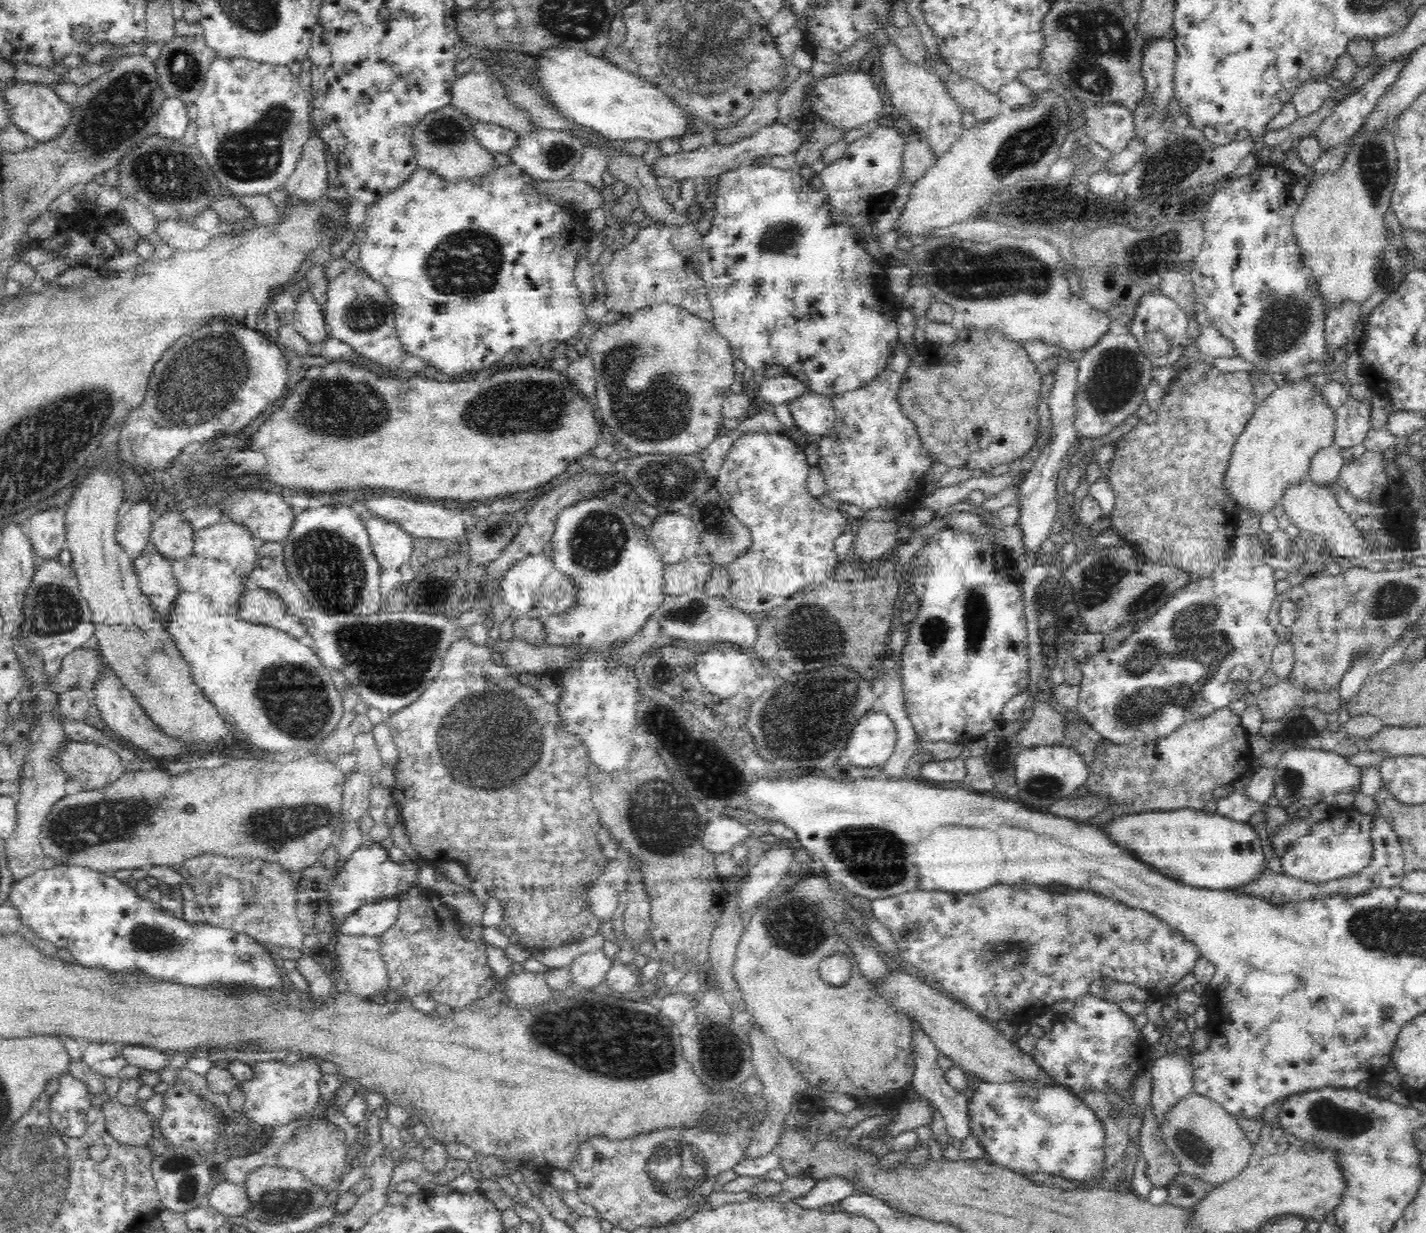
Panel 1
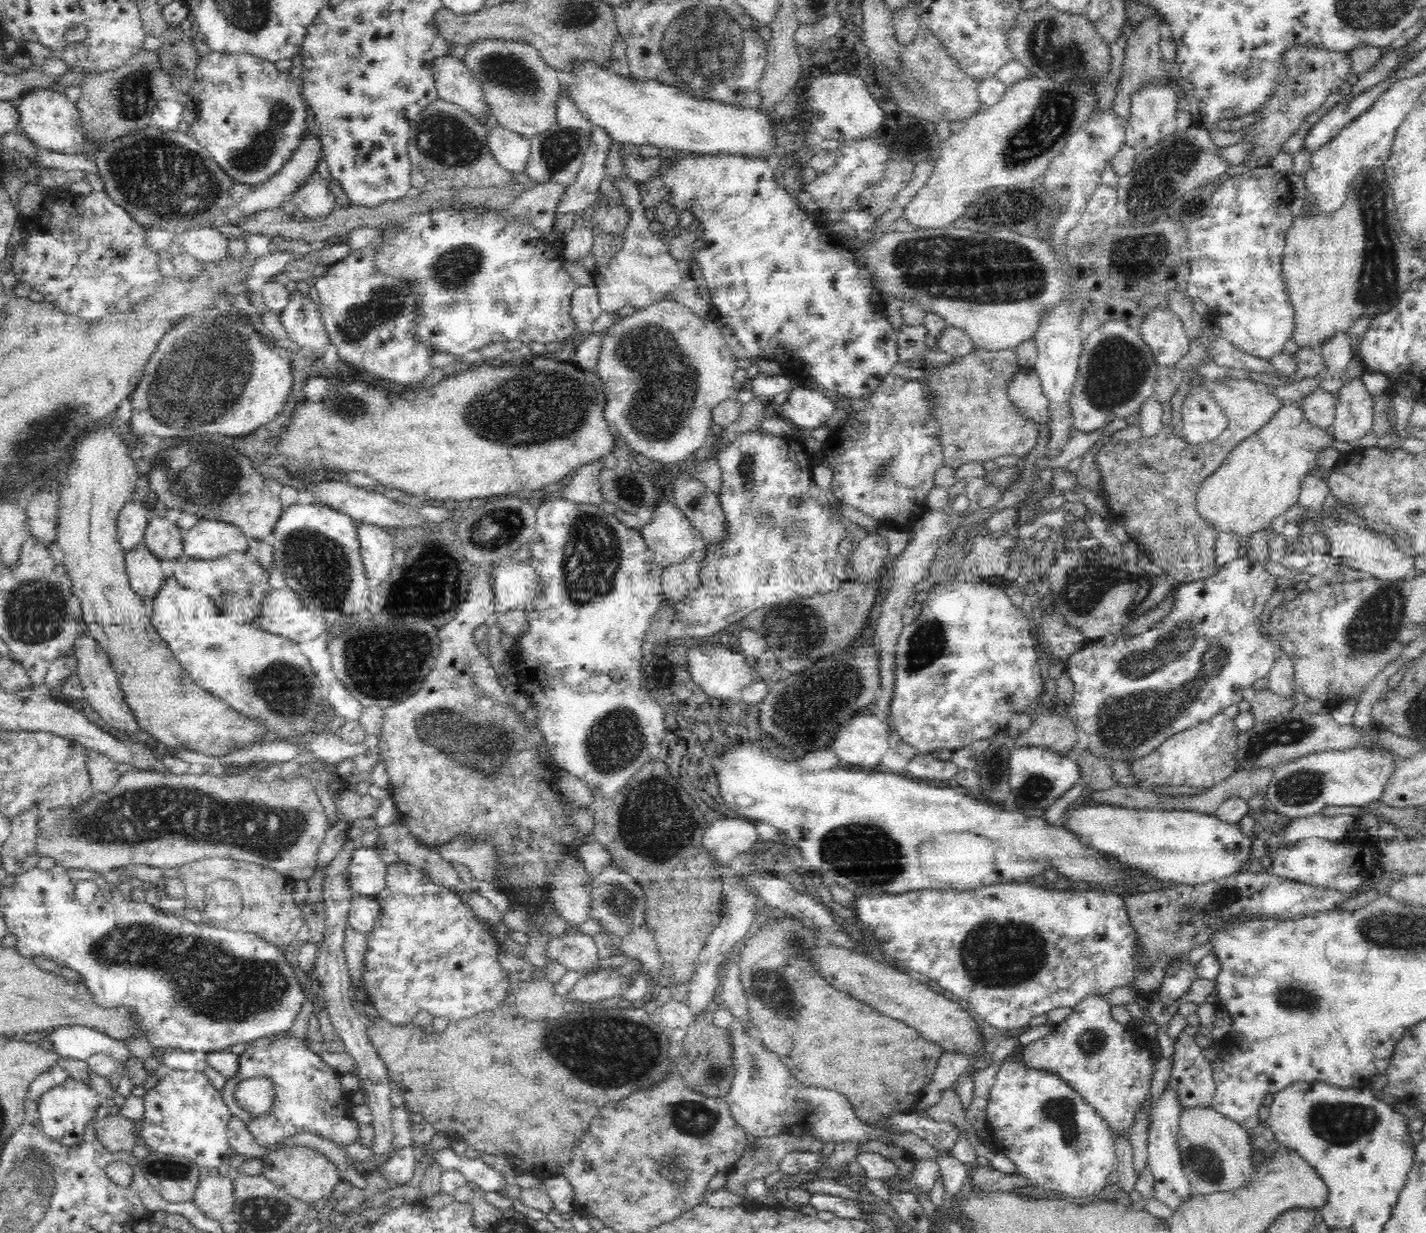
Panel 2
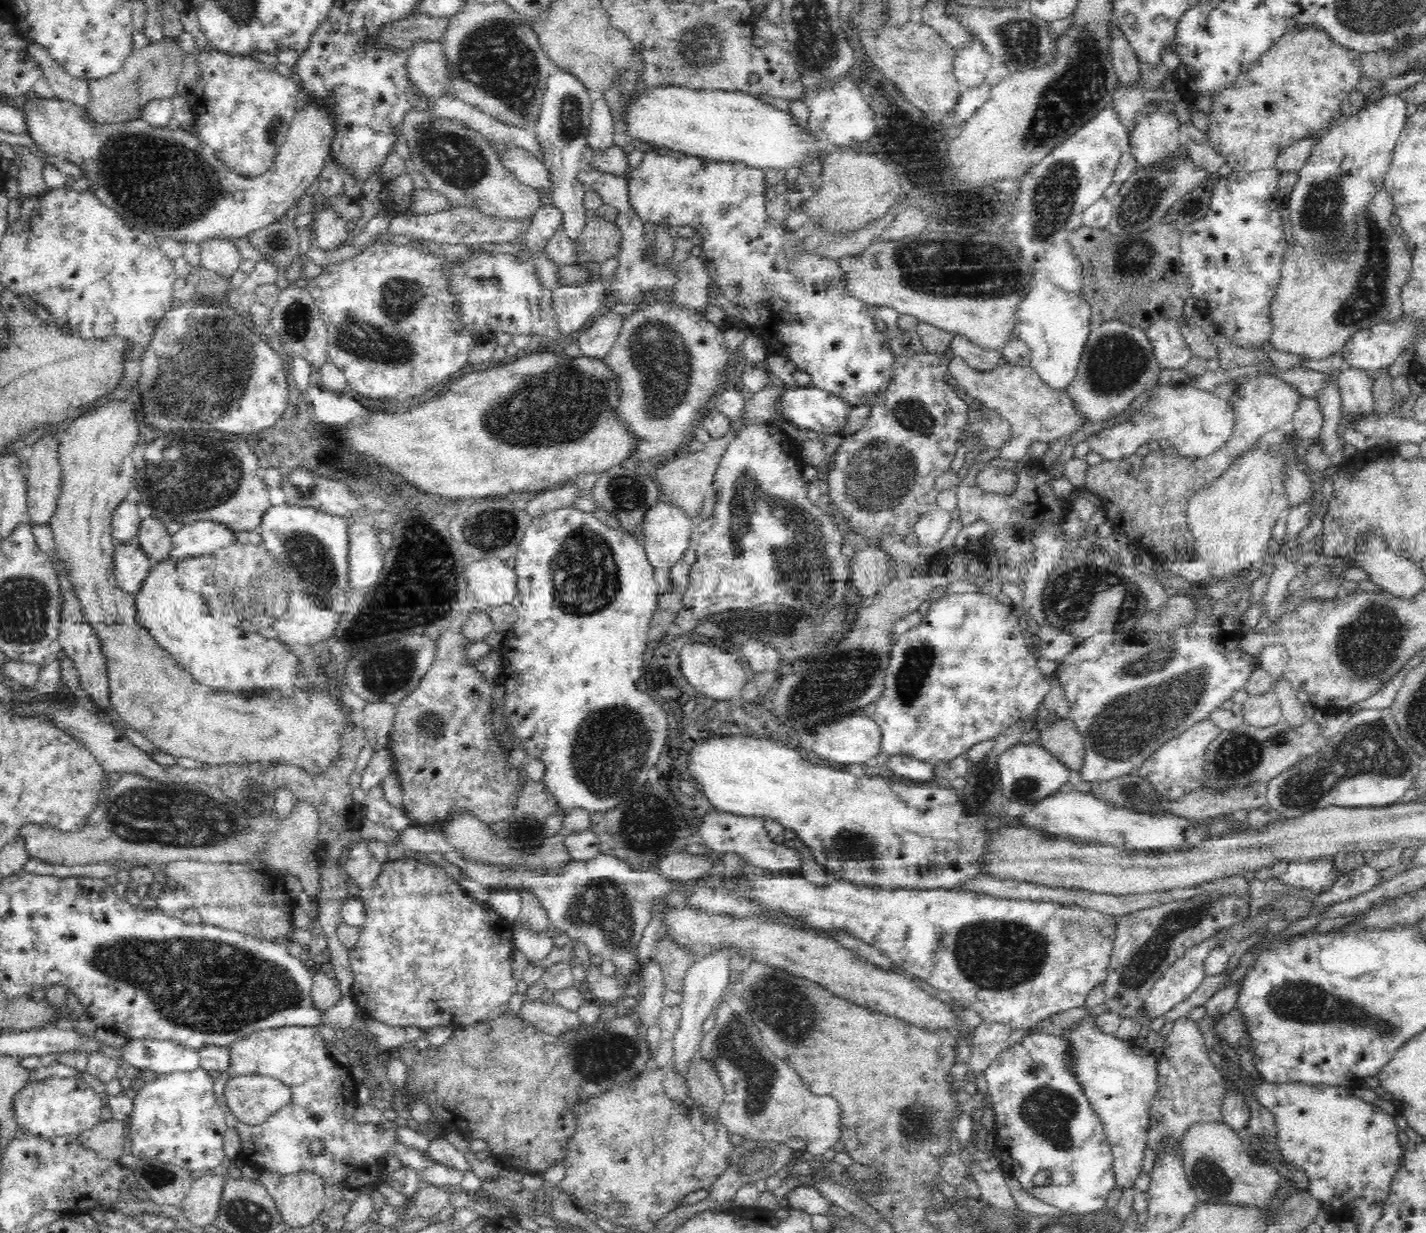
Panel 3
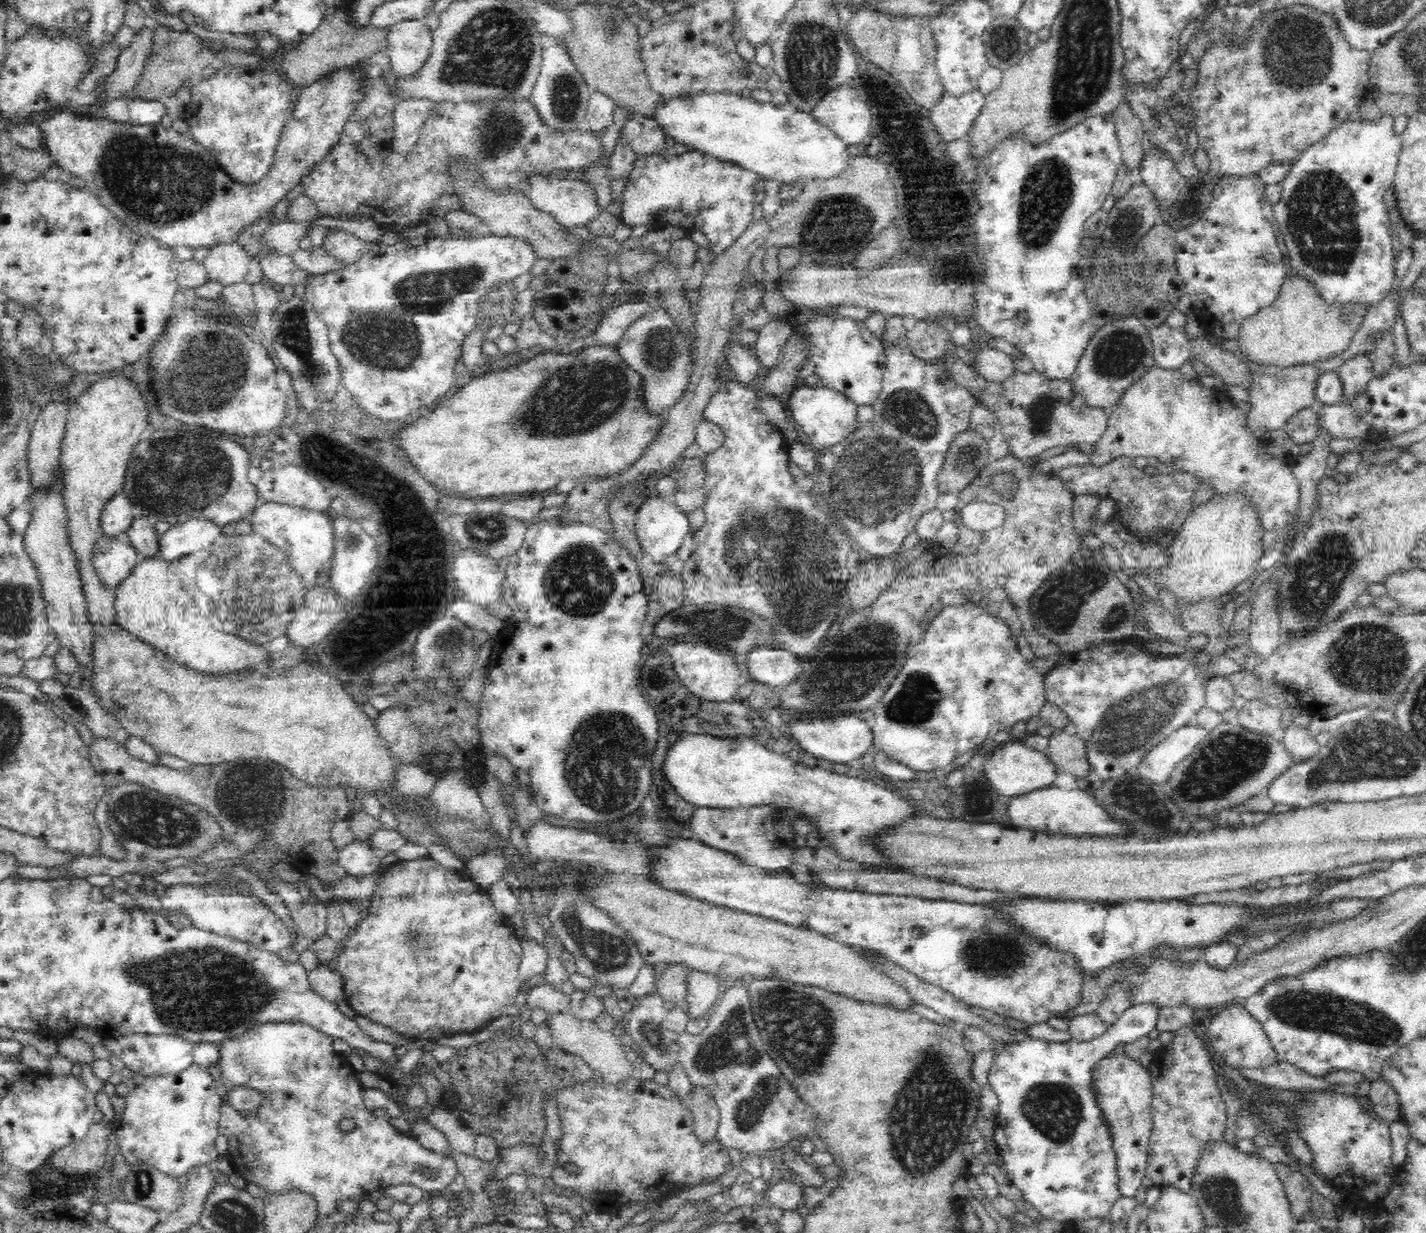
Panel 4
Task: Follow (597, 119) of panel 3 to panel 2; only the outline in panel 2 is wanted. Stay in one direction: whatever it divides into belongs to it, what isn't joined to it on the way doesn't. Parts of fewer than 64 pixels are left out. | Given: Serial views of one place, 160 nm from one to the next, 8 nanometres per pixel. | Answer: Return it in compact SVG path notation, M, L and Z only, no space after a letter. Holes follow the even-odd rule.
M600 127L590 130L589 147L580 172L562 197L556 214L576 213L603 200L600 186L604 180L604 161L611 138Z

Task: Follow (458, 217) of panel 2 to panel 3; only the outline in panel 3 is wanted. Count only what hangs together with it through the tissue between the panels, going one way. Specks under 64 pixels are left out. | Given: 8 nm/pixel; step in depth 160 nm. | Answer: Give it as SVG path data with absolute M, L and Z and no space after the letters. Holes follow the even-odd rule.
M472 250L466 258L457 258L455 256L448 256L446 257L447 261L443 264L443 268L447 270L447 273L449 274L448 277L448 290L450 292L450 295L452 295L452 298L456 300L457 304L457 316L458 321L460 321L460 325L462 325L462 328L460 328L460 332L467 334L468 336L471 336L471 338L477 343L482 342L485 340L488 340L489 338L496 337L500 334L539 334L540 336L544 337L546 340L556 340L561 336L560 326L559 326L559 319L557 316L557 313L555 312L554 306L553 306L553 290L550 290L549 288L543 288L543 285L540 282L540 279L538 279L538 267L536 267L536 263L534 259L528 258L528 259L520 259L520 256L514 255L512 253L498 253L498 254L492 254L492 252L488 252L488 250Z

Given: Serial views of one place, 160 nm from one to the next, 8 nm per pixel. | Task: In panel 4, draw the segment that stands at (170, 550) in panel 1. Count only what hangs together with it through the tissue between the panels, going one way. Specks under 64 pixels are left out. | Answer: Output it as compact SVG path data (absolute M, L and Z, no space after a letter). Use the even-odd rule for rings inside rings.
M135 517L127 535L139 552L141 560L160 557L161 535L156 532L156 528L146 517Z

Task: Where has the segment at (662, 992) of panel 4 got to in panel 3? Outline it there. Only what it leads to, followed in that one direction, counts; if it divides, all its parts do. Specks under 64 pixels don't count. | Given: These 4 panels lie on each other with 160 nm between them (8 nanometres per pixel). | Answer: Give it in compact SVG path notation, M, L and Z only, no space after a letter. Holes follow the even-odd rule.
M664 931L664 936L657 942L653 957L662 965L666 988L680 991L688 967L701 956L688 945L676 943L671 933Z

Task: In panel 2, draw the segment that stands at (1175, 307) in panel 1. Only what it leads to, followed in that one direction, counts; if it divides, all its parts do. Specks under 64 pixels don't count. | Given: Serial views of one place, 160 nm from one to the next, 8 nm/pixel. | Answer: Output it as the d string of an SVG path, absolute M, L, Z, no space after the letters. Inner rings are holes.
M1168 306L1149 310L1138 330L1159 368L1176 365L1189 352L1192 340Z

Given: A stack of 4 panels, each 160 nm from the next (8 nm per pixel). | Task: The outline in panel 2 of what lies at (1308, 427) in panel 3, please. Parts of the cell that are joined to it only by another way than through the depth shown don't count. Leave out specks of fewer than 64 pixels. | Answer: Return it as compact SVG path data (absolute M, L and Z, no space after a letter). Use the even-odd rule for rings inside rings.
M1319 386L1315 391L1302 398L1299 404L1311 424L1319 428L1330 428L1335 418L1338 400L1339 393Z

